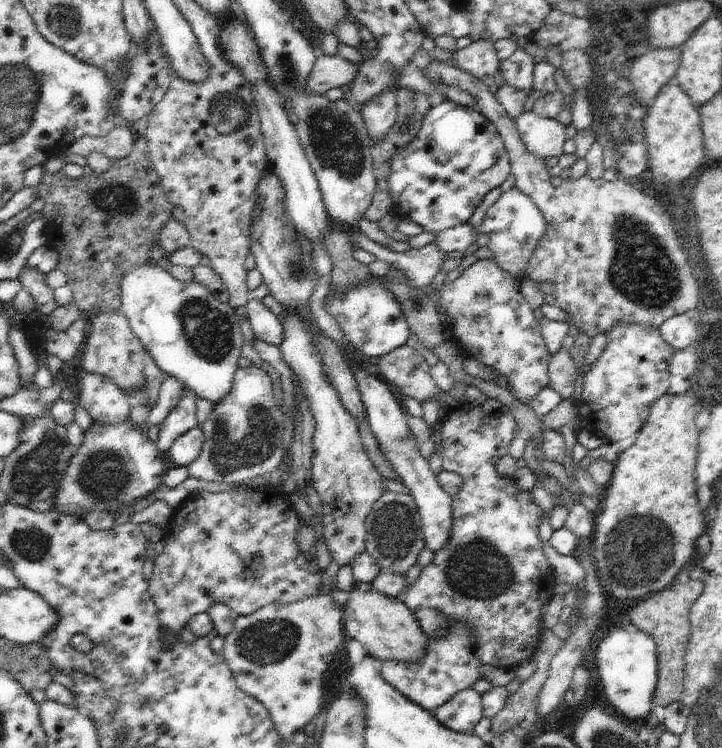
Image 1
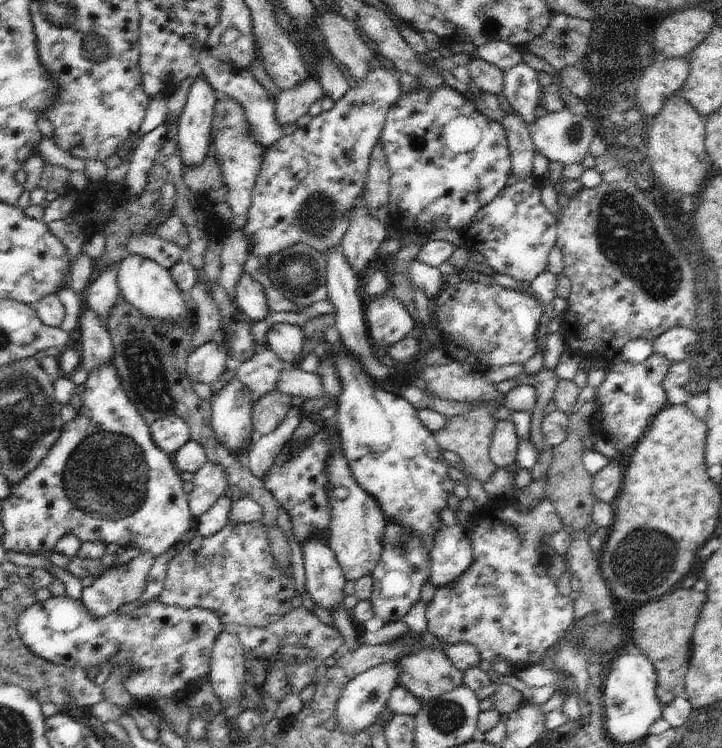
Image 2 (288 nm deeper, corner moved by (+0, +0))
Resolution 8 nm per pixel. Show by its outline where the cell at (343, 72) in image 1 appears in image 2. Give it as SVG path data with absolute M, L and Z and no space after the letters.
M307 78L305 82L301 82L299 86L279 92L279 96L275 98L275 120L279 126L285 124L295 124L297 118L301 118L303 114L307 114L309 106L315 100L321 100L323 88L319 84L319 80L315 78Z

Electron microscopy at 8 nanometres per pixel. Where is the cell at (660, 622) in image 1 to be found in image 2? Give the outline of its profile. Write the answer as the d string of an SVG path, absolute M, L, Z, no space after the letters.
M685 578L679 586L663 594L661 598L647 602L635 610L633 620L633 644L641 650L643 656L647 656L657 672L657 698L661 706L669 706L677 696L683 692L683 680L689 670L689 658L691 658L691 634L697 622L697 616L701 612L701 606L705 604L705 592L695 592L691 586L695 584L695 578Z

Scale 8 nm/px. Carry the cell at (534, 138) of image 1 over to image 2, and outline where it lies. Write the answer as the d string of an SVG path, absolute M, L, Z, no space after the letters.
M563 108L557 114L545 114L543 118L537 118L529 126L529 136L537 154L543 154L545 158L549 158L549 162L559 160L565 166L565 164L583 160L591 140L595 138L595 132L593 132L591 122L585 116L575 116L569 108Z

